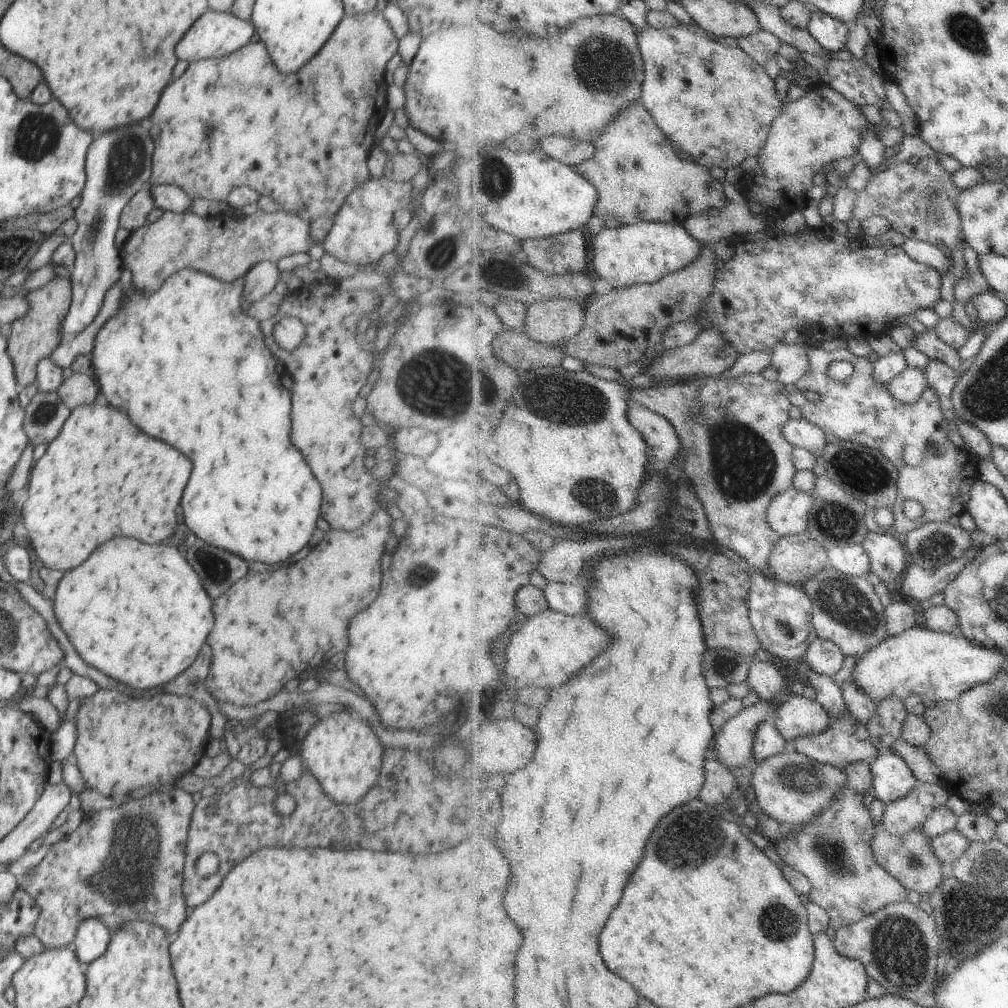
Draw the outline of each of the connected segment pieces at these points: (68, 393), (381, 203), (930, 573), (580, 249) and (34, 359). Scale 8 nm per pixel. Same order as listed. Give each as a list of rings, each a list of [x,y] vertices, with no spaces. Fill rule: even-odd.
[[[91,372],[73,373],[70,378],[62,381],[56,393],[69,409],[73,409],[92,404],[98,394],[98,387]]]
[[[385,175],[379,178],[370,177],[368,181],[357,186],[341,204],[338,212],[333,218],[333,223],[328,231],[328,234],[323,240],[323,247],[326,253],[331,254],[343,263],[348,263],[353,267],[360,264],[377,264],[377,262],[389,252],[394,252],[398,244],[398,230],[395,228],[394,219],[396,214],[392,208],[392,190],[410,190],[410,203],[412,202],[411,195],[413,191],[411,180],[406,182],[394,181],[387,178]]]
[[[975,546],[965,552],[961,559],[953,560],[952,563],[939,569],[923,569],[918,565],[911,565],[904,576],[902,587],[899,593],[911,596],[914,600],[930,600],[932,596],[937,596],[946,590],[946,587],[962,572],[962,569],[972,562],[972,559],[980,552],[983,547]]]
[[[581,229],[564,235],[526,239],[529,262],[550,275],[575,275],[588,270],[588,238]]]
[[[56,275],[49,283],[23,292],[23,295],[29,304],[29,311],[11,323],[10,337],[7,340],[7,352],[11,356],[19,388],[36,382],[38,363],[49,357],[61,342],[59,324],[65,318],[72,302],[71,280]]]

